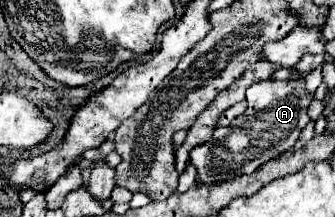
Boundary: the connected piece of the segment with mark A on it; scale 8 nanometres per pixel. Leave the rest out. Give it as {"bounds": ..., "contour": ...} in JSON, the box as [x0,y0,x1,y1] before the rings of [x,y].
{"bounds":[190,79,312,185],"contour":[[[266,79],[262,83],[254,83],[254,87],[246,91],[246,101],[248,107],[240,117],[236,117],[228,127],[216,127],[210,143],[206,141],[202,147],[194,147],[194,151],[190,151],[190,163],[198,171],[198,185],[214,185],[238,175],[250,175],[266,161],[286,153],[310,121],[306,109],[312,95],[304,83]]]}

